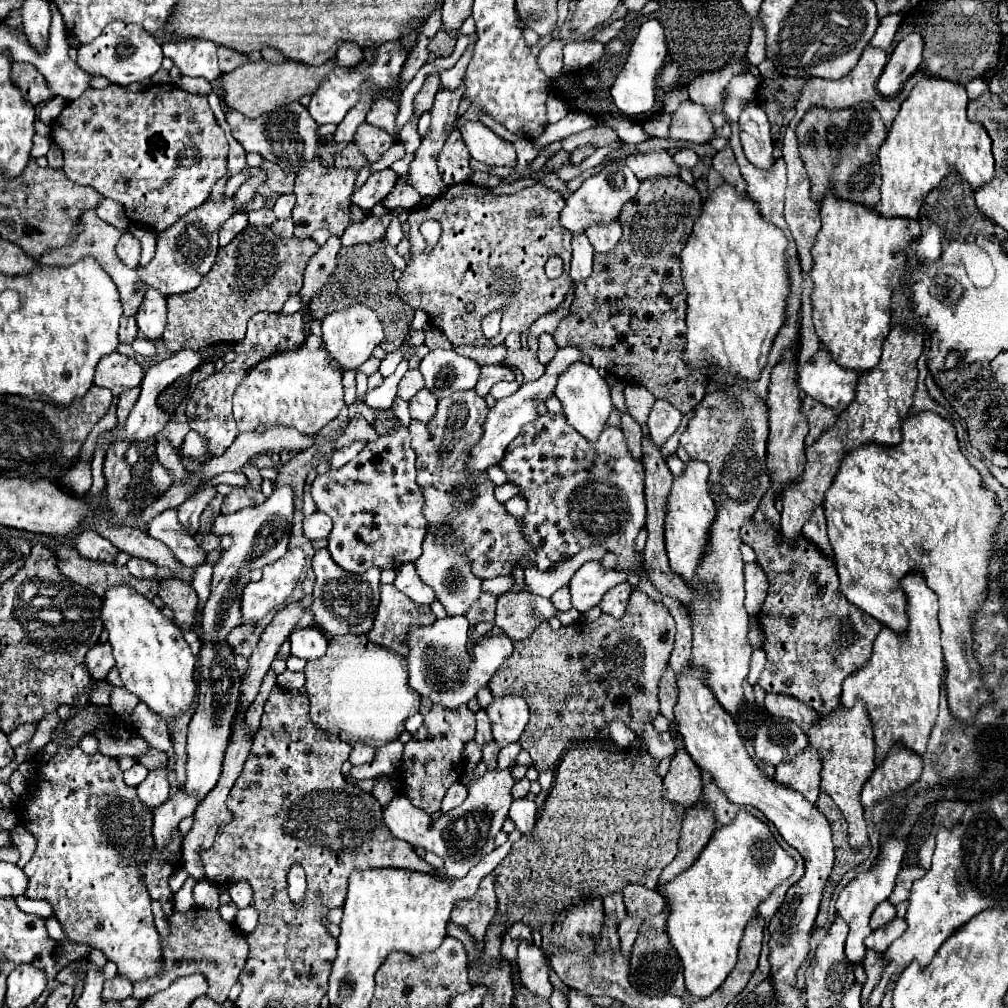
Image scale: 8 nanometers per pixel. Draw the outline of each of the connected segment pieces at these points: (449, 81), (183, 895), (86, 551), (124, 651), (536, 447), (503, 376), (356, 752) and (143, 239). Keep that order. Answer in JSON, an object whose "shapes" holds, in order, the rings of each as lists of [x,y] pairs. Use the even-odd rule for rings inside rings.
{"shapes":[[[[472,46],[464,52],[464,56],[454,64],[454,68],[450,70],[444,70],[442,76],[440,76],[440,82],[442,82],[442,88],[444,90],[456,90],[464,78],[464,72],[466,72],[466,66],[470,62],[470,56],[472,56]]],[[[188,878],[186,884],[182,886],[182,890],[178,890],[174,894],[174,910],[176,912],[184,912],[184,910],[190,910],[194,906],[194,898],[192,898],[192,886],[196,884],[194,878]]],[[[82,532],[80,536],[74,538],[74,548],[90,560],[102,560],[102,562],[114,562],[116,556],[120,554],[118,548],[114,548],[114,544],[110,540],[106,540],[104,536],[100,536],[98,532]]],[[[116,586],[106,592],[102,598],[102,622],[110,634],[108,640],[124,688],[138,696],[140,702],[144,702],[162,720],[184,714],[196,694],[196,656],[186,644],[182,630],[162,616],[150,600],[128,586]]],[[[542,414],[534,422],[526,424],[522,432],[508,444],[506,456],[500,462],[508,476],[508,482],[520,486],[520,494],[528,502],[528,512],[522,518],[522,532],[530,540],[536,552],[538,570],[548,570],[562,554],[574,556],[588,546],[604,546],[618,556],[616,570],[628,574],[644,574],[642,552],[634,550],[634,540],[646,524],[646,498],[644,498],[644,466],[630,456],[620,428],[606,426],[596,442],[582,440],[578,432],[568,424],[564,414]]],[[[482,366],[482,374],[480,374],[480,380],[478,380],[474,390],[476,390],[478,396],[484,398],[496,382],[500,382],[500,380],[512,382],[514,378],[516,376],[514,376],[512,368],[506,368],[506,366]]],[[[356,744],[356,746],[352,748],[348,760],[350,760],[352,764],[368,764],[368,762],[372,762],[372,758],[374,758],[374,748],[372,748],[372,746]]],[[[132,224],[132,226],[130,226],[130,232],[132,232],[132,234],[140,240],[140,244],[142,244],[140,266],[146,266],[146,264],[152,260],[152,256],[154,256],[154,248],[156,248],[156,238],[154,238],[154,234],[156,234],[156,232],[152,232],[152,230],[148,230],[148,228],[140,226],[140,224]]]]}

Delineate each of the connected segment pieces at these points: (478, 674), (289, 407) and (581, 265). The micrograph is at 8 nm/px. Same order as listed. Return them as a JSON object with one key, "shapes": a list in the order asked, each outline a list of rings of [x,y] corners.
{"shapes":[[[[448,616],[436,620],[434,626],[412,628],[410,652],[406,656],[410,668],[410,686],[420,696],[428,696],[434,704],[456,708],[472,700],[476,692],[490,682],[494,672],[502,666],[512,650],[514,642],[504,634],[484,636],[476,642],[470,640],[468,620],[464,616]]],[[[300,346],[294,352],[282,352],[266,358],[252,368],[246,380],[234,392],[232,410],[238,434],[254,430],[260,424],[266,428],[280,424],[314,436],[338,416],[344,406],[342,396],[342,374],[328,364],[326,352],[322,348],[312,352],[306,346]]],[[[586,234],[574,236],[572,242],[572,264],[570,264],[570,278],[574,282],[582,282],[592,274],[592,256],[594,256],[594,248],[590,244],[590,240],[586,238]]]]}

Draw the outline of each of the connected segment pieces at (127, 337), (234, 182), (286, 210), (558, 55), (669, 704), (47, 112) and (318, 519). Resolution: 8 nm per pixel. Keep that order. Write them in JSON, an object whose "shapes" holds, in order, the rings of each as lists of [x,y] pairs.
{"shapes":[[[[122,318],[120,320],[120,328],[118,328],[118,336],[120,336],[120,342],[132,344],[136,340],[136,336],[138,336],[136,320],[134,318]]],[[[240,172],[240,174],[236,174],[236,176],[232,176],[228,182],[226,182],[226,188],[224,188],[224,198],[230,198],[230,196],[234,196],[234,192],[242,186],[242,182],[246,182],[250,176],[246,174],[246,172]]],[[[284,194],[284,196],[280,196],[280,198],[276,200],[276,204],[274,204],[274,214],[276,214],[276,218],[290,218],[292,208],[294,208],[294,202],[296,202],[294,194]]],[[[552,40],[546,48],[542,48],[540,56],[538,56],[538,64],[540,68],[546,72],[548,78],[554,78],[562,72],[562,40]]],[[[668,666],[662,680],[660,680],[660,712],[670,720],[674,720],[672,716],[672,708],[676,704],[676,694],[678,694],[678,688],[676,688],[676,672]]],[[[54,96],[52,100],[49,100],[42,106],[38,118],[42,120],[44,124],[52,124],[52,122],[58,118],[58,114],[62,112],[64,104],[66,104],[66,100],[62,100],[60,96]]],[[[314,512],[312,516],[304,518],[304,536],[308,540],[328,538],[330,532],[332,532],[332,520],[330,520],[330,516],[326,516],[322,512]]]]}

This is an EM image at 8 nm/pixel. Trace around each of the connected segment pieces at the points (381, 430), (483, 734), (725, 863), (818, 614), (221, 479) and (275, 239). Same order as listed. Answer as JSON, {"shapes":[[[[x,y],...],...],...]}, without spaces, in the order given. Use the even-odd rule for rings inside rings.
{"shapes":[[[[386,408],[386,410],[374,410],[376,412],[376,420],[374,420],[374,430],[382,436],[386,436],[386,434],[390,434],[392,430],[394,430],[394,424],[398,424],[398,418],[396,418],[396,414],[394,414],[394,410],[392,408]]],[[[478,710],[478,712],[476,712],[476,738],[474,738],[474,742],[480,744],[480,746],[484,746],[484,744],[488,744],[490,740],[492,740],[490,720],[488,720],[488,716],[486,716],[484,710]]],[[[742,810],[732,824],[714,832],[708,846],[686,872],[662,888],[670,904],[668,936],[682,960],[690,996],[706,998],[720,988],[736,964],[738,944],[748,920],[756,916],[760,902],[794,870],[794,858],[782,850],[770,828]]],[[[750,520],[742,526],[742,540],[754,548],[756,560],[766,572],[770,584],[768,596],[758,612],[758,622],[764,632],[764,652],[768,656],[760,686],[772,694],[794,696],[808,708],[816,710],[820,716],[828,716],[828,712],[836,710],[840,704],[842,680],[846,680],[850,672],[856,672],[862,668],[862,664],[866,664],[866,660],[870,660],[872,644],[882,630],[882,624],[850,604],[846,596],[842,596],[834,564],[822,556],[822,552],[806,538],[784,540],[770,522],[756,524]]],[[[224,472],[224,474],[216,476],[216,478],[210,478],[206,484],[212,484],[212,486],[218,486],[218,484],[227,484],[230,486],[246,487],[248,486],[248,479],[244,474],[241,473]]],[[[248,226],[244,228],[228,246],[218,250],[218,260],[214,268],[202,278],[202,284],[194,288],[194,292],[186,292],[186,296],[168,296],[168,322],[162,334],[162,340],[170,352],[178,352],[182,348],[190,348],[198,352],[208,344],[236,344],[246,334],[246,322],[258,312],[276,314],[288,300],[288,296],[298,294],[302,288],[302,274],[308,266],[308,260],[318,252],[314,240],[298,240],[298,238],[280,238],[268,226]]]]}

